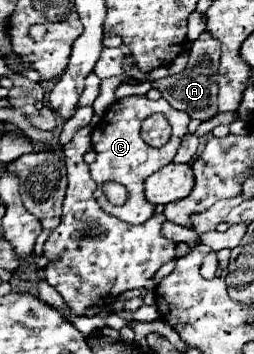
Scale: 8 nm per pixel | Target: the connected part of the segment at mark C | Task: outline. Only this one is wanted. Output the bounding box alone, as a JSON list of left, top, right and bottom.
[91,96,191,224]

